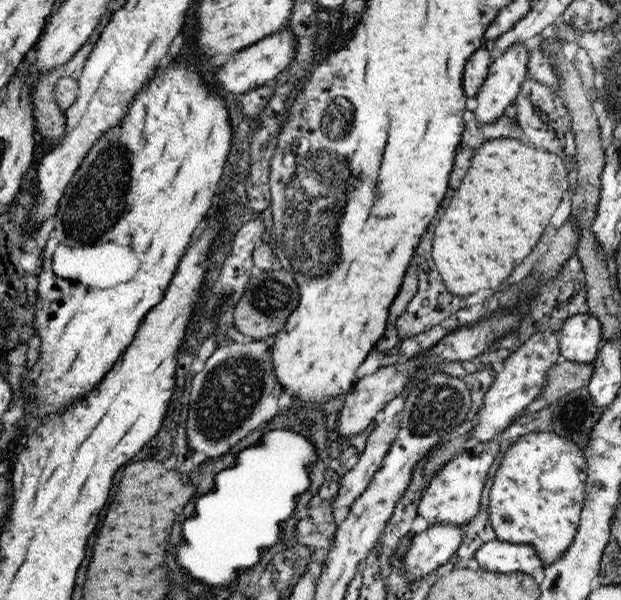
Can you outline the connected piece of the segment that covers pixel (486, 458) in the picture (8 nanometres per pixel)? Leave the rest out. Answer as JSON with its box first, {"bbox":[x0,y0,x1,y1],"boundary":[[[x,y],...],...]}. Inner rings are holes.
{"bbox":[417,440,499,527],"boundary":[[[497,440],[485,441],[485,443],[468,446],[455,459],[447,462],[436,476],[430,478],[430,483],[417,507],[418,520],[422,520],[427,527],[435,524],[465,525],[473,519],[479,512],[483,487],[485,487],[489,469],[499,455],[499,450]]]}

